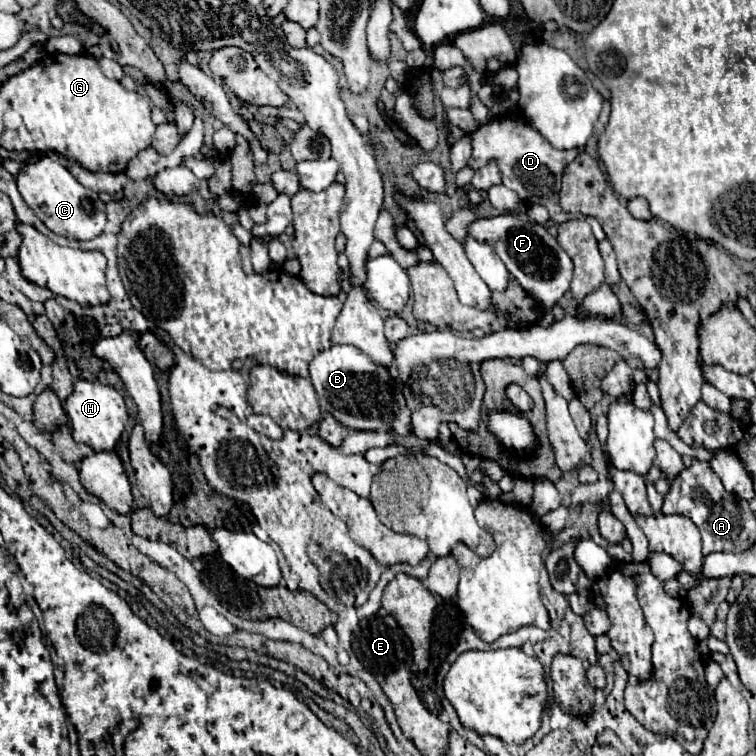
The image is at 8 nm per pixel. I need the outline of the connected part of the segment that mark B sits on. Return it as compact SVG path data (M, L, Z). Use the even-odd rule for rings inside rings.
M335 344L311 362L309 372L321 408L333 414L343 426L353 430L393 430L399 436L413 434L413 428L409 428L409 406L401 384L397 384L389 368L373 364L373 360L359 348Z

